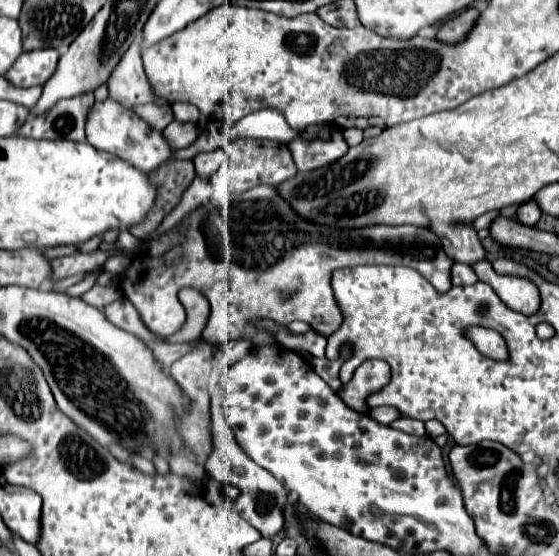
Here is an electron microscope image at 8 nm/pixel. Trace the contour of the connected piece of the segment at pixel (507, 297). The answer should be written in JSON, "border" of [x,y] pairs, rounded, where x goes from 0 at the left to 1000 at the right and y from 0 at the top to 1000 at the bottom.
{"border":[[[875,468],[850,471],[850,493],[857,504],[878,511],[878,518],[889,525],[889,532],[921,561],[928,565],[957,565],[968,550],[964,522],[950,504],[928,500],[928,496],[893,496]]]}

